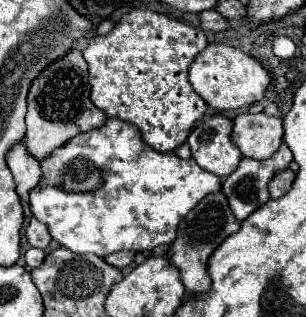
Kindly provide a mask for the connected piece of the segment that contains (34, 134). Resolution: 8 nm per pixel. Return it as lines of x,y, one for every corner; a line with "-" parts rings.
73,48
65,56
51,62
31,82
31,88
27,94
25,144
29,152
39,160
39,158
45,158
45,154
51,154
57,146
61,146
69,138
83,134
87,130
93,130
97,126
103,126
105,120
107,116
101,110
97,110
97,106
89,98
87,62
83,54
77,48

